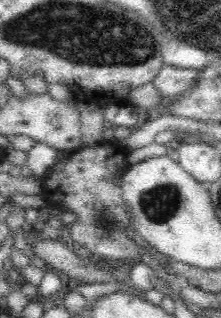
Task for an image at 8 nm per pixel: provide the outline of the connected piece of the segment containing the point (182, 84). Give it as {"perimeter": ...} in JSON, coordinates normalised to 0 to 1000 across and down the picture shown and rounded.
{"perimeter":[[[738,201],[683,258],[729,305],[774,311],[860,277],[896,230],[900,220],[810,217],[810,211]]]}

